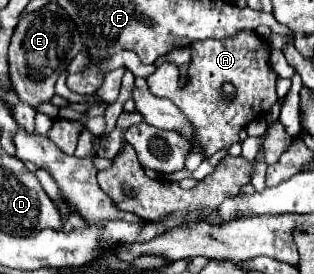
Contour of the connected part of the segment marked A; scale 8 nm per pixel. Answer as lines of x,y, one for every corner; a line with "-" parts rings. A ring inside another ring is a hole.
254,30
238,32
238,36
232,36
228,40
200,40
198,44
190,44
192,50
192,60
190,60
190,70
188,70
188,84
184,88
178,88
178,66
160,66
156,68
154,74
148,76
148,86
150,92
155,96
172,100
186,116
190,116
190,122
196,128
196,140
206,152
206,156
212,156
218,150
228,150
234,142
240,142
240,130
246,128
252,120
266,115
272,104
278,100
276,96
276,78
278,74
270,66
270,44
256,36
-
222,82
232,82
238,90
236,98
232,102
224,102
220,96
220,86

